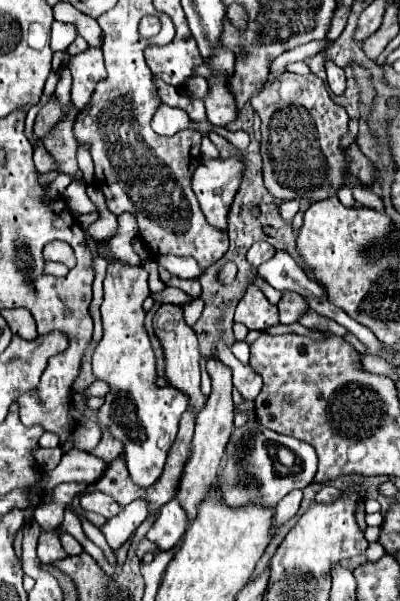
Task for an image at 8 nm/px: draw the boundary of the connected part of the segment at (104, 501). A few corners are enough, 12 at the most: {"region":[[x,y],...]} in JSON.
{"region":[[105,492],[83,494],[83,510],[117,516],[121,506]]}

